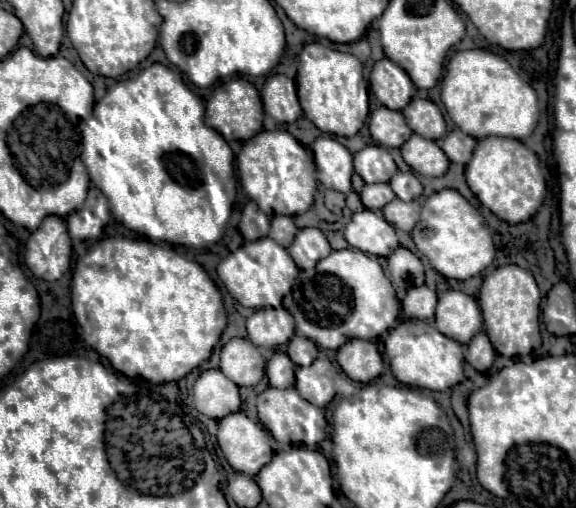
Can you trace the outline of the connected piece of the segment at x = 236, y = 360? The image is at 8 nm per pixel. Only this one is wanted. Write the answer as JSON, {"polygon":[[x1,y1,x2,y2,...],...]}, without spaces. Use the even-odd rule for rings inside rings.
{"polygon":[[231,339,221,349,219,369,235,383,253,387,261,381,265,371,265,359,249,339]]}

